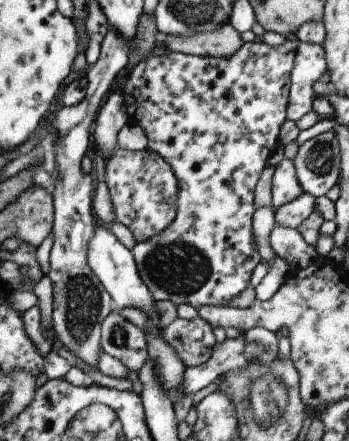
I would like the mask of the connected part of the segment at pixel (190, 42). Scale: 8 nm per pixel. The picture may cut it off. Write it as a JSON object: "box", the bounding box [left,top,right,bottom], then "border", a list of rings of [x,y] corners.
{"box":[162,22,244,58],"border":[[[230,22],[219,25],[219,28],[215,30],[195,33],[189,36],[164,35],[162,40],[169,51],[217,58],[230,57],[244,43],[240,32]]]}

